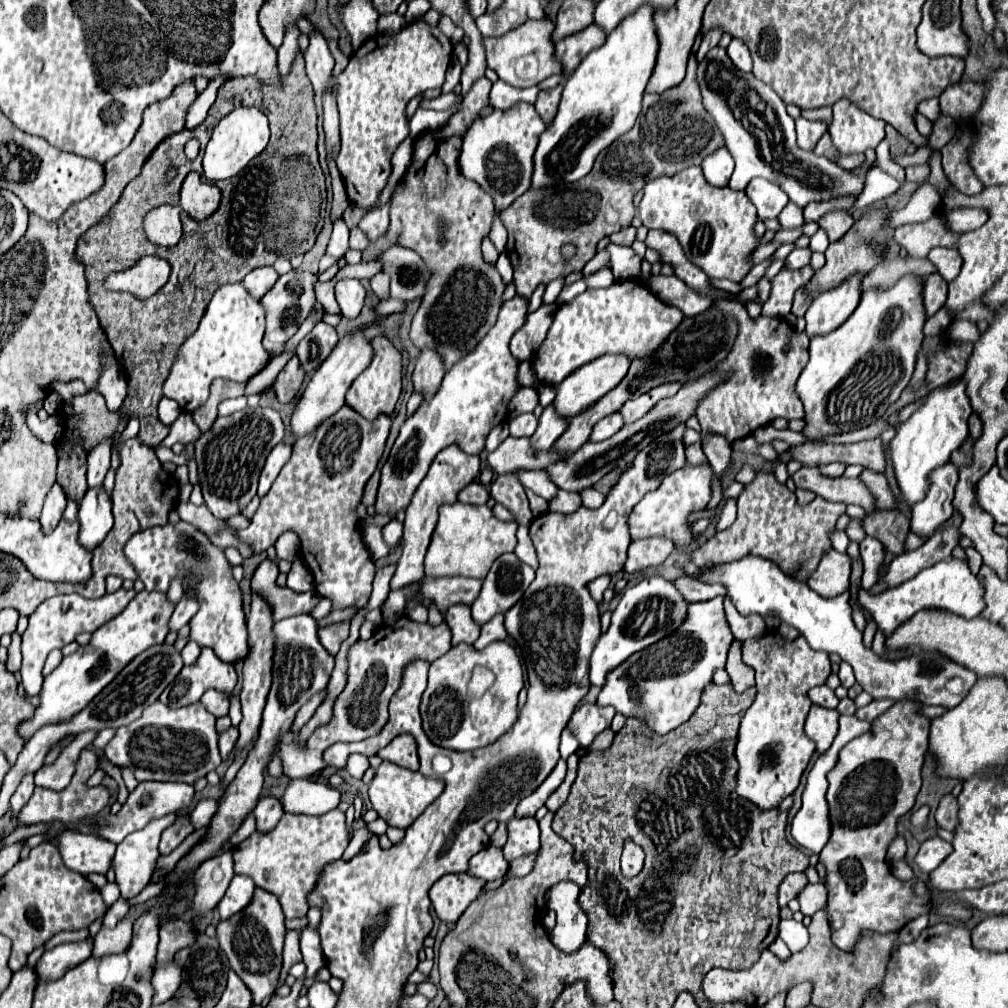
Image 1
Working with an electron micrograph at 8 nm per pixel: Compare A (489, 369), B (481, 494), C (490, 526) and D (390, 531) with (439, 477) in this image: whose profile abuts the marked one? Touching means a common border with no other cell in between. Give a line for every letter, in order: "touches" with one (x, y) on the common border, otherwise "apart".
A: touches (431, 464)
B: touches (464, 487)
C: touches (432, 533)
D: touches (402, 531)

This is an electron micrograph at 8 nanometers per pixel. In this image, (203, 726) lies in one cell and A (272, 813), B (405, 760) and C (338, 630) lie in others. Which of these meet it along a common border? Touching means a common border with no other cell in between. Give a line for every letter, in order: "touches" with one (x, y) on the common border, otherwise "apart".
A: apart
B: apart
C: apart

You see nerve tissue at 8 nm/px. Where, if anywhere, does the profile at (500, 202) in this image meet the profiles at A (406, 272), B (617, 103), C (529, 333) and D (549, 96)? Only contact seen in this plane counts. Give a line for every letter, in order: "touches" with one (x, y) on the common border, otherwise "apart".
A: apart
B: touches (533, 158)
C: apart
D: touches (539, 116)

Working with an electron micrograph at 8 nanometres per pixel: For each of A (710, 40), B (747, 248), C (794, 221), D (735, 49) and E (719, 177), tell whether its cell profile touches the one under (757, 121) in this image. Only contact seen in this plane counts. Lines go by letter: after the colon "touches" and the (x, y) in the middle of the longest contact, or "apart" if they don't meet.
A: touches (706, 53)
B: touches (734, 189)
C: touches (795, 203)
D: touches (734, 65)
E: touches (733, 161)

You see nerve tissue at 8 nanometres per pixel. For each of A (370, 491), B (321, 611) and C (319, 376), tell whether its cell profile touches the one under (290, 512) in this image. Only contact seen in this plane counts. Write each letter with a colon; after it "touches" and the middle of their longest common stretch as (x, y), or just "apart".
A: touches (365, 485)
B: touches (329, 601)
C: touches (321, 422)

